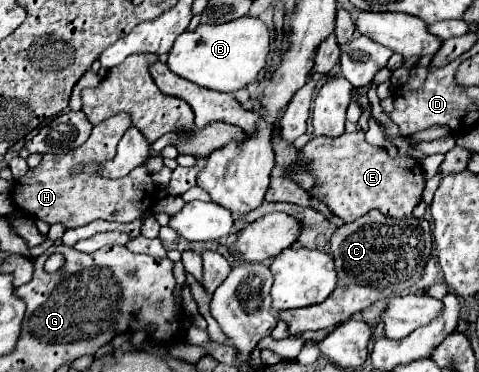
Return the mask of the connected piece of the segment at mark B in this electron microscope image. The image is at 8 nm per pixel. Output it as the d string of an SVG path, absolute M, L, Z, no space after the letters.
M237 18L237 22L225 22L225 24L199 24L195 30L185 30L183 34L179 34L179 38L175 40L169 58L167 58L167 66L171 72L175 72L177 76L195 82L199 86L217 90L217 92L237 92L241 88L245 88L249 82L253 82L259 74L259 70L265 66L265 58L269 54L269 30L267 26L259 20L259 18Z

